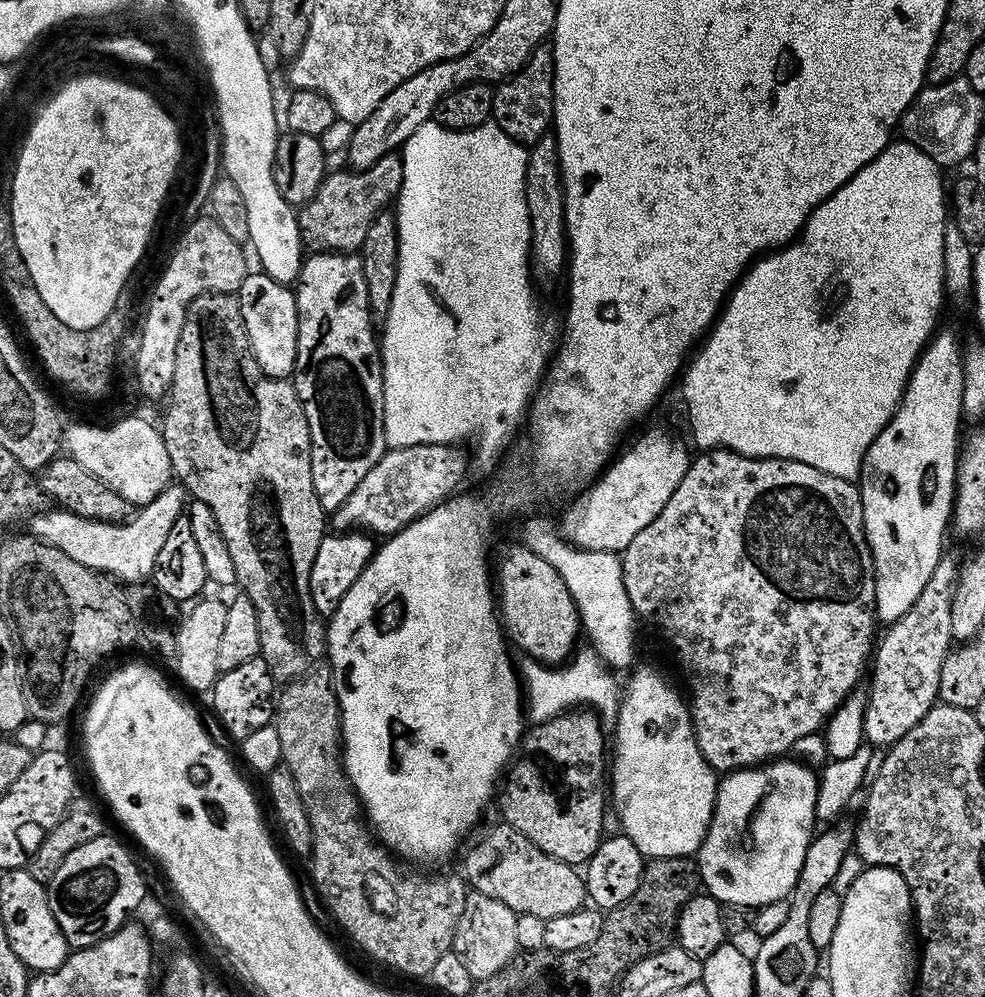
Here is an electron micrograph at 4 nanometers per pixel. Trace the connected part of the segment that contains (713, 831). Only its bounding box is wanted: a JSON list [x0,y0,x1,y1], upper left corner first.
[698,758,819,910]

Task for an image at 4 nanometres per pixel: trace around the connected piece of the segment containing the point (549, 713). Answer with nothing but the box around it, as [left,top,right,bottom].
[522,647,621,722]

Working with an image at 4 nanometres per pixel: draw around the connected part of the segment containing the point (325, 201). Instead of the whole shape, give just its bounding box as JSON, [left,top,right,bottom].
[299,154,402,254]

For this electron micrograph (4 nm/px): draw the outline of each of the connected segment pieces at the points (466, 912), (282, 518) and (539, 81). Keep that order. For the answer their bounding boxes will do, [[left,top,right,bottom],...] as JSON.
[[458,891,518,981],[162,292,326,682],[491,46,556,146]]

